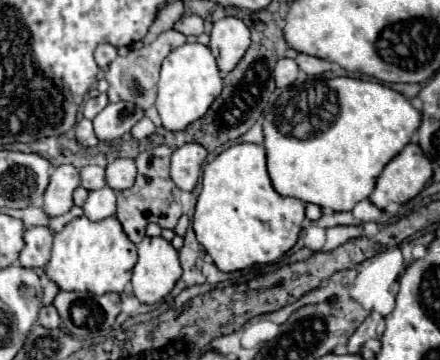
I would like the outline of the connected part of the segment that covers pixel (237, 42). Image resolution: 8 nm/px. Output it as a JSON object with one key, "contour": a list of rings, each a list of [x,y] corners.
{"contour":[[[222,17],[218,21],[214,21],[214,27],[210,31],[210,51],[214,53],[218,67],[222,73],[228,73],[236,67],[236,63],[244,57],[244,51],[250,47],[252,39],[250,39],[250,29],[244,25],[242,19],[238,17]]]}

